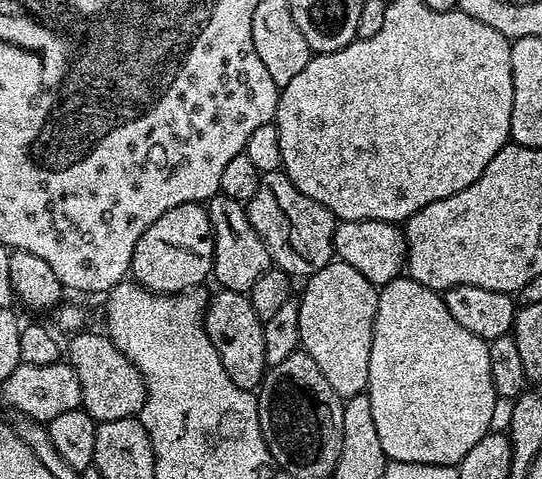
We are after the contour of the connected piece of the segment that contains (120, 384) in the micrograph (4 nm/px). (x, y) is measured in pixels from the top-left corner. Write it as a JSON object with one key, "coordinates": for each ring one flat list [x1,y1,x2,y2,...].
{"coordinates":[[80,330,78,333,70,336,71,344,66,344,65,351,69,356,71,367,77,373,77,381,81,381,81,401,83,406,81,410,89,413,96,424,105,421,121,421,122,419,133,419,139,414,139,410,145,405,147,390,143,375,113,345,113,341,108,339,106,334,95,331]]}

